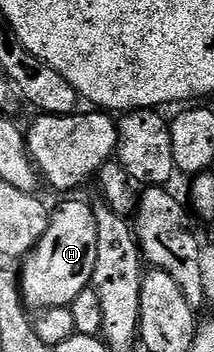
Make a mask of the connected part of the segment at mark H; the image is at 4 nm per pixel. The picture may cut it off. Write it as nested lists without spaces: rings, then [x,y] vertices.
[[[72,200],[64,203],[56,212],[55,210],[49,217],[46,234],[36,244],[35,250],[30,252],[23,261],[24,268],[20,270],[20,292],[24,295],[24,303],[29,309],[32,310],[43,310],[45,308],[66,308],[77,303],[89,291],[91,287],[94,270],[96,270],[96,262],[98,260],[98,232],[96,226],[96,218],[94,214],[93,205],[91,203],[86,204],[80,200]]]

